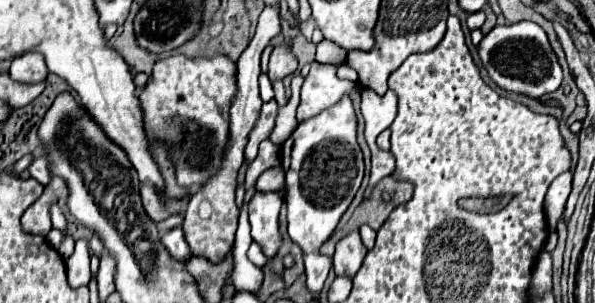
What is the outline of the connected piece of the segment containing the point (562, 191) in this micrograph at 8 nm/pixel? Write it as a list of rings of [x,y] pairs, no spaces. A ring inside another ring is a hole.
[[[566,171],[550,183],[546,199],[544,199],[546,219],[548,219],[548,241],[552,243],[556,243],[556,223],[562,219],[562,211],[570,195],[570,185],[572,185],[572,173]]]

